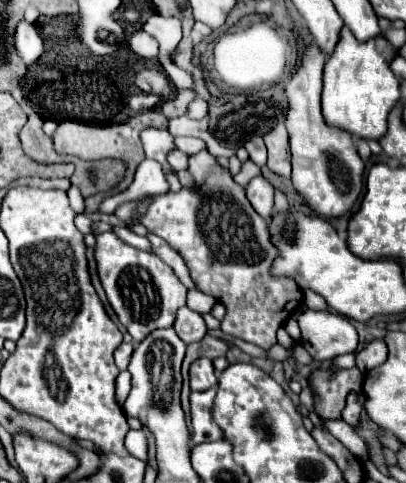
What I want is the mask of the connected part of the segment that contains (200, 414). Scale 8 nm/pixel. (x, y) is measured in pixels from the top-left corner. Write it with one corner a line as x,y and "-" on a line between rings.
217,388
203,390
203,392
191,392
193,444
223,440
223,430
217,424
213,424
213,418
211,418
215,394
217,394

